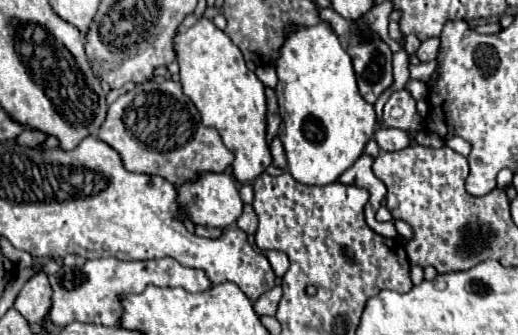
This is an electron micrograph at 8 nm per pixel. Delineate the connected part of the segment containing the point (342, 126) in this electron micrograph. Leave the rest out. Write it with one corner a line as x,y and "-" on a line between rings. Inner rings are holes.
327,23
287,29
287,41
277,61
277,99
281,117
281,143
287,169
303,185
329,185
347,171
375,133
377,117
357,89
349,53

